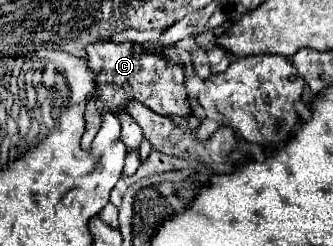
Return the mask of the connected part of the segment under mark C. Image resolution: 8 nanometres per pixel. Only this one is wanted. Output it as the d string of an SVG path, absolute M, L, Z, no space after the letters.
M98 40L90 46L86 46L86 58L90 64L90 70L94 72L96 82L96 100L90 100L86 104L86 132L82 136L82 146L90 148L98 128L100 128L100 114L106 110L122 108L124 100L138 100L144 106L152 108L154 112L162 116L188 116L190 104L188 94L184 86L184 70L182 64L172 64L168 58L160 52L146 52L136 42L106 42Z

